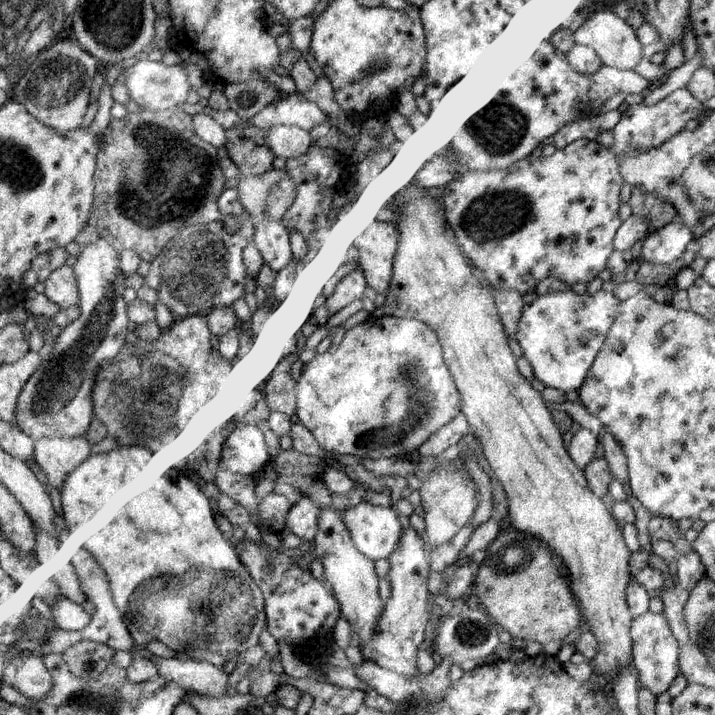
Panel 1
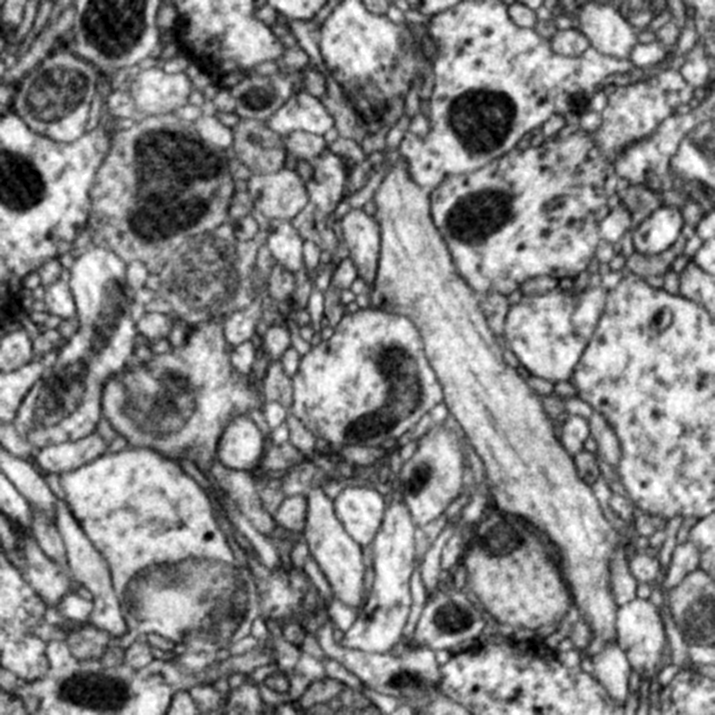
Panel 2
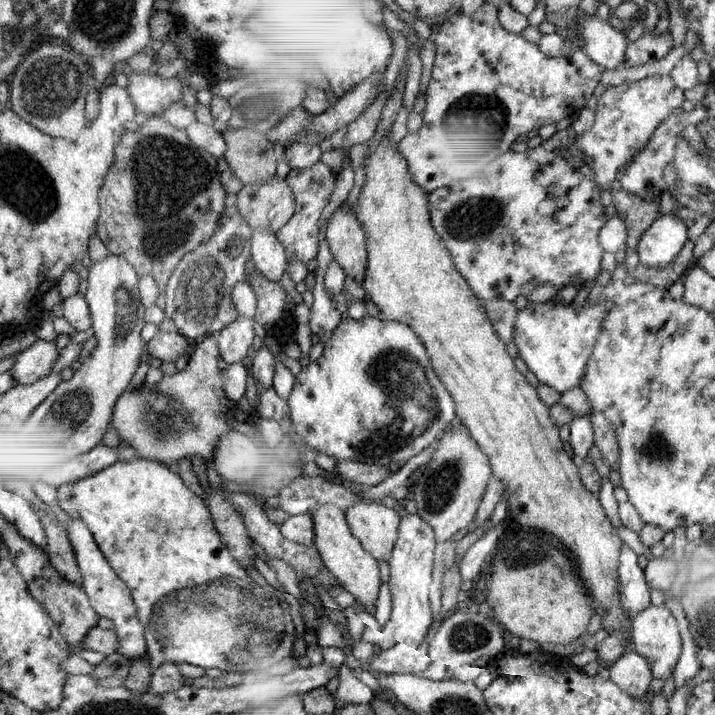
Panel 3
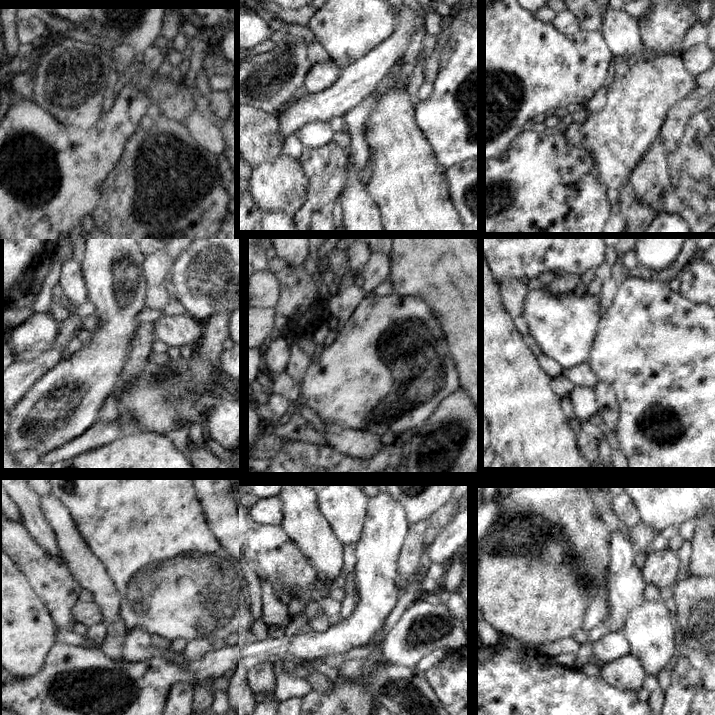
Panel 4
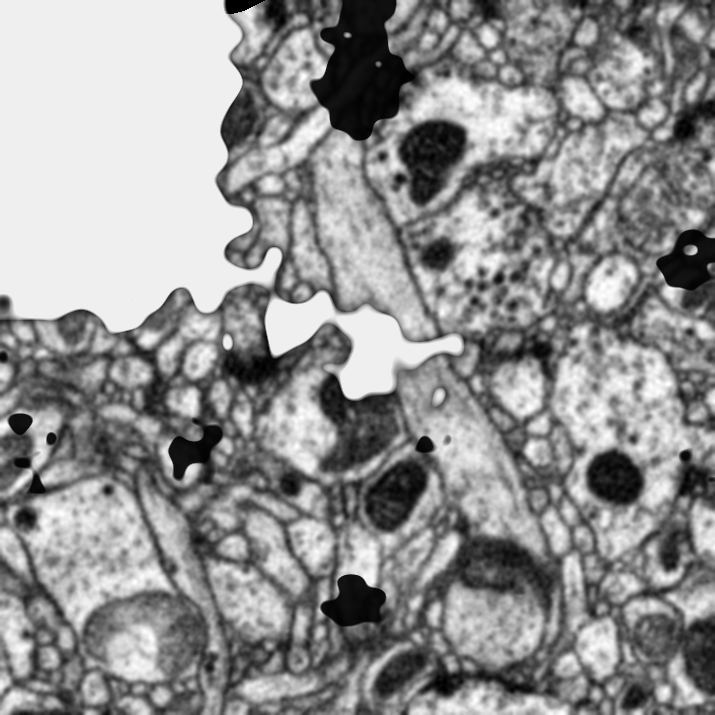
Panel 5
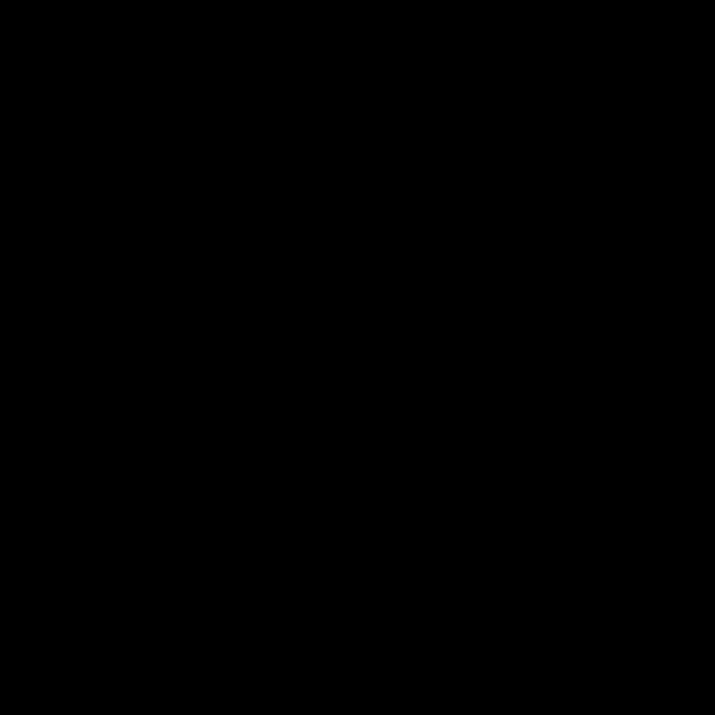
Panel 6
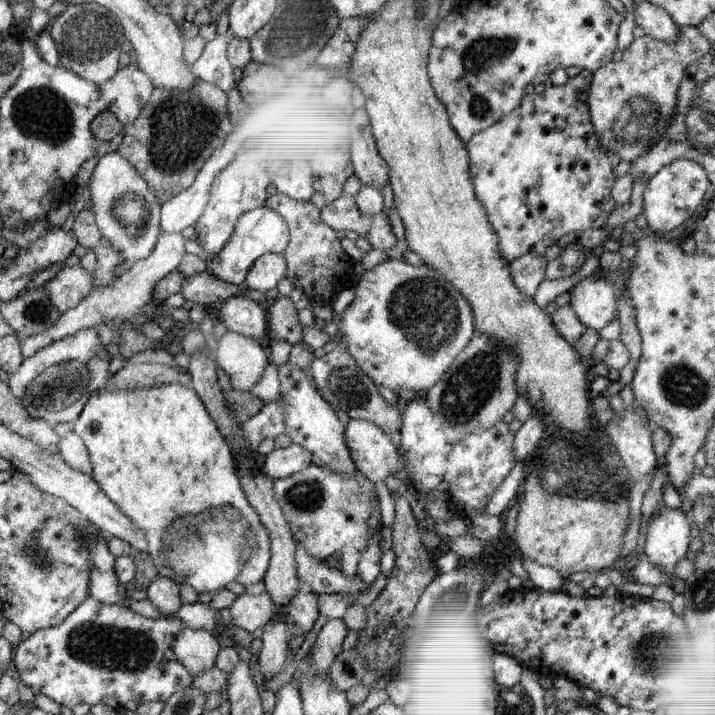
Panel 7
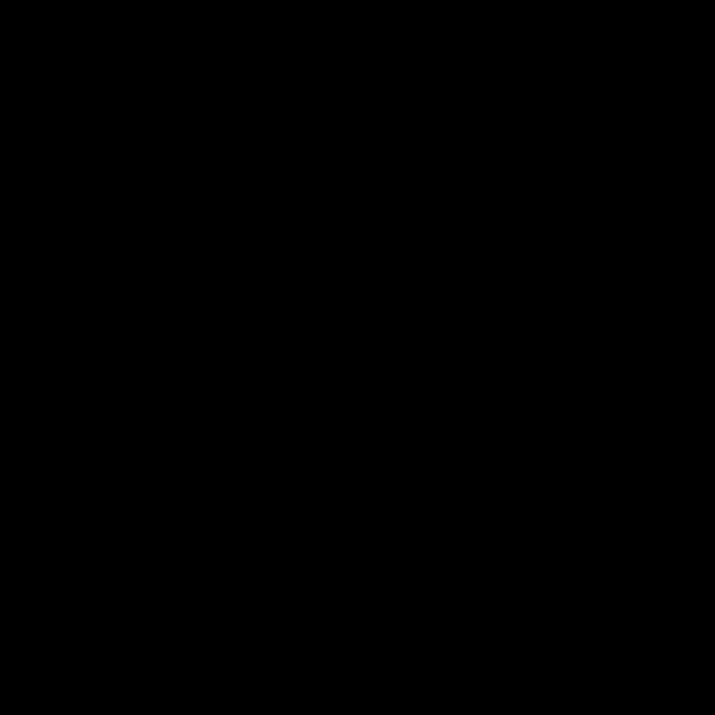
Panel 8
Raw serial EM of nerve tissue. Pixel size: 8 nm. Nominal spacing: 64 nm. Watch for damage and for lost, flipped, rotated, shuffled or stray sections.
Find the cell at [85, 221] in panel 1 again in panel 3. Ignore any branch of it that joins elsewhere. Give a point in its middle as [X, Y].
[33, 201]

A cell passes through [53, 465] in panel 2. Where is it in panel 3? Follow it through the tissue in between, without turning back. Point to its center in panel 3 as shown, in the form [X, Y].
[103, 457]

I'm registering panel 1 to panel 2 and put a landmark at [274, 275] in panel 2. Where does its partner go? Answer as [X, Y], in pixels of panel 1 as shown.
[258, 268]

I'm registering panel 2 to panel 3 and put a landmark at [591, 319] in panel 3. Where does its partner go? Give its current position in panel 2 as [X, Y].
[586, 312]

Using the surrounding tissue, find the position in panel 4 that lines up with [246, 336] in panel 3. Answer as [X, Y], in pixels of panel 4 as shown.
[265, 325]

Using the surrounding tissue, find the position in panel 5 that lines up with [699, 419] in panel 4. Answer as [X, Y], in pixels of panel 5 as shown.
[653, 471]

